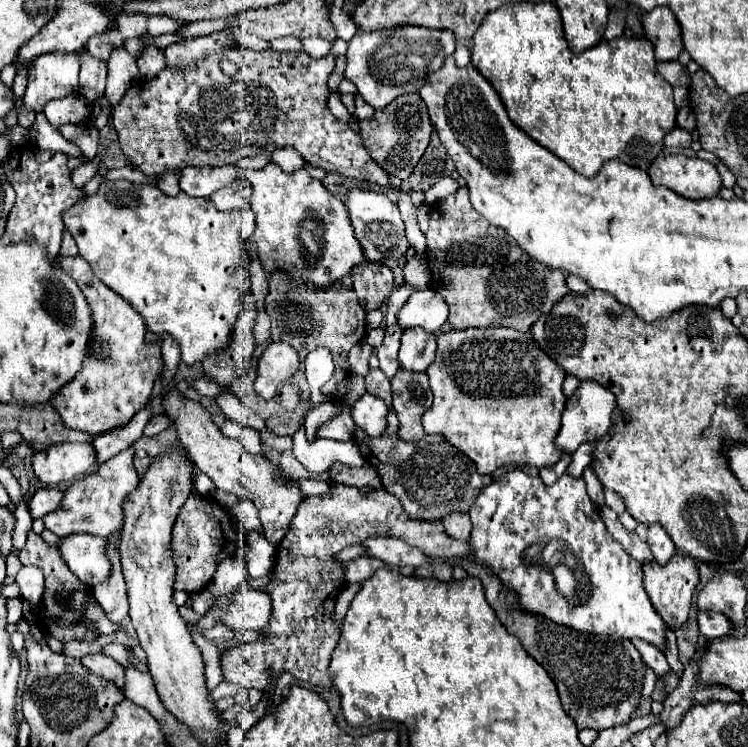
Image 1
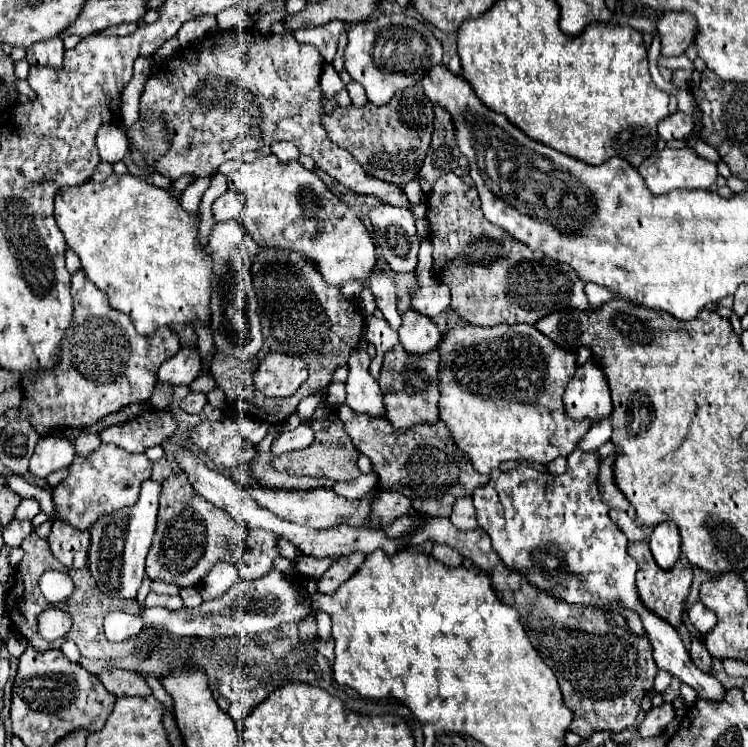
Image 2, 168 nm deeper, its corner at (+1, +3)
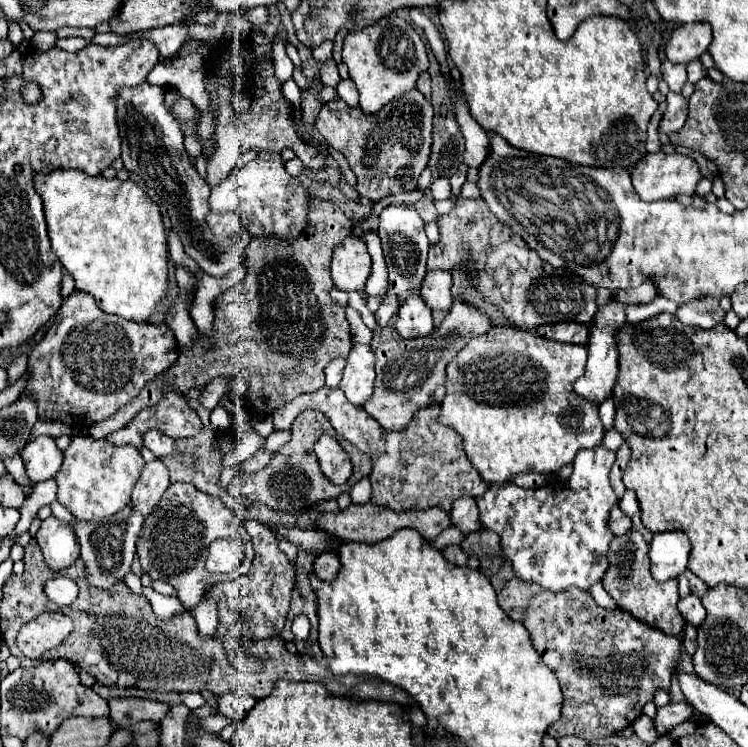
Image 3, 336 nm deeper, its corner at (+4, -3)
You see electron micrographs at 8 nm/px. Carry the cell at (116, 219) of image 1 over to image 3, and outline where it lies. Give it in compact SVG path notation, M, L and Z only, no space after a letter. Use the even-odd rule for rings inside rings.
M57 168L49 174L35 172L33 186L43 200L51 248L65 272L73 276L75 288L91 294L97 306L107 314L117 314L133 322L147 322L157 302L167 294L167 238L159 206L131 180L93 178L81 170Z

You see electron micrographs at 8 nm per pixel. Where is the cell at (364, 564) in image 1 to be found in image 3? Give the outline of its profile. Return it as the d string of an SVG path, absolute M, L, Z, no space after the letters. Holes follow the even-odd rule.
M321 552L313 562L313 572L321 580L333 580L339 572L339 558L335 552Z

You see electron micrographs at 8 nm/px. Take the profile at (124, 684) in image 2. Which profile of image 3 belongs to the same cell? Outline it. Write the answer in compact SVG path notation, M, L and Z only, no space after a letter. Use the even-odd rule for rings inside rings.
M113 698L109 700L109 708L111 708L111 720L121 728L129 728L143 720L161 722L167 714L163 702L143 698Z

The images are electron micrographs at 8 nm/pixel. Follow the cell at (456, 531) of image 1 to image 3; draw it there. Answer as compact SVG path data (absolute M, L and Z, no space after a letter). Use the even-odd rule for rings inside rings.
M463 496L459 498L453 508L451 508L451 522L455 528L459 528L463 534L471 534L481 530L481 522L479 522L479 508L475 498L471 496Z

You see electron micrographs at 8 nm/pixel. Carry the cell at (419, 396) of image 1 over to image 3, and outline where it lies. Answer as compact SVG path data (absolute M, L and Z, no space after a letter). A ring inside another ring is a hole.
M455 300L453 308L437 330L429 336L415 340L383 342L375 348L375 386L371 398L363 404L363 410L377 420L385 430L401 430L409 424L413 412L431 404L441 404L445 398L445 368L457 356L457 352L475 336L481 336L493 328L491 318L465 302Z

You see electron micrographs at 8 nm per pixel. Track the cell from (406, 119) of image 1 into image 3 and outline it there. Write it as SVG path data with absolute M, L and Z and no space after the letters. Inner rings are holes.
M415 88L369 116L365 116L359 106L349 106L341 98L333 98L321 106L315 120L315 128L329 146L347 158L349 168L357 176L355 190L359 198L369 202L417 190L417 178L427 166L431 152L431 124L433 106Z

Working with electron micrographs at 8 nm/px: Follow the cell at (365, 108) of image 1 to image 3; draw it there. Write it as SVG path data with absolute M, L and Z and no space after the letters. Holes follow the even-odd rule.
M341 80L339 84L337 84L337 94L339 94L339 98L341 100L345 100L347 104L357 104L357 88L355 88L355 84L351 82L351 80Z

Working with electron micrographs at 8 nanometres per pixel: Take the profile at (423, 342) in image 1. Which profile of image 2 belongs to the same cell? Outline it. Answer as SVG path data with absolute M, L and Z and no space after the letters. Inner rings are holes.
M408 310L402 314L402 326L398 334L400 334L400 344L404 346L404 350L416 356L436 350L442 338L436 324L430 318L416 314L414 310Z

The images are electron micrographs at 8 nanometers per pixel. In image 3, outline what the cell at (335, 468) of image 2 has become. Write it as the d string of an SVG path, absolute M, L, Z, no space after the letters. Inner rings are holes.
M315 410L301 412L293 420L289 442L285 446L281 446L277 452L273 452L271 462L263 470L259 470L255 474L241 472L239 476L235 476L231 480L231 484L229 484L229 488L227 488L229 496L233 496L233 498L245 496L249 500L257 500L257 502L265 504L271 510L285 512L285 514L295 512L299 516L301 510L309 510L309 508L313 508L315 504L319 504L323 500L331 500L331 498L337 498L343 492L349 492L355 482L359 482L361 478L369 476L369 472L371 472L371 460L369 460L369 456L365 456L365 452L361 452L359 448L353 446L353 450L351 450L353 452L353 466L355 466L353 468L353 476L343 486L331 484L325 478L325 474L321 472L317 456L313 452L313 444L319 440L321 434L325 434L325 428L323 428L325 424L329 426L329 420L325 416L321 416L321 412L315 412ZM313 426L317 426L317 428L313 428Z

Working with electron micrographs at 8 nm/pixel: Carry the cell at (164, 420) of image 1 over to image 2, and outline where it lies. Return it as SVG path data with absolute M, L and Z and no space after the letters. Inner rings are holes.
M190 392L190 394L182 400L180 408L182 408L184 412L188 412L188 414L198 414L198 412L204 408L204 404L206 404L206 396L204 396L204 394Z

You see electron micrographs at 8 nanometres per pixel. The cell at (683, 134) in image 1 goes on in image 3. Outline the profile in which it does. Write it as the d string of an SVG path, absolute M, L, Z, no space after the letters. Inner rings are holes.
M667 94L667 108L663 112L663 120L659 124L659 132L671 136L683 128L687 120L687 100L681 94Z

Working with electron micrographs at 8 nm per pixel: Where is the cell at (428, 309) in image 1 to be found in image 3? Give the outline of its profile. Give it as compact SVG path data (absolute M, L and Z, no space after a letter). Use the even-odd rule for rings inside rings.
M449 270L427 272L419 292L431 310L449 310L451 308L451 304L453 304L451 282L453 282L453 274Z

